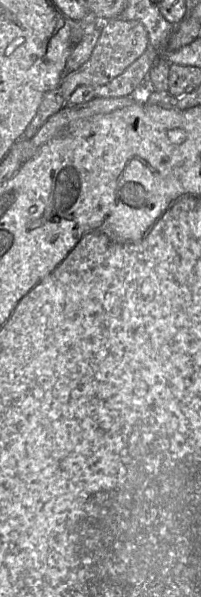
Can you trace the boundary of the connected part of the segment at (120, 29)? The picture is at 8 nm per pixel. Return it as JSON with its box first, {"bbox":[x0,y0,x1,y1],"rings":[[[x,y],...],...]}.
{"bbox":[22,18,148,138],"rings":[[[113,18],[102,22],[101,34],[90,59],[77,70],[66,72],[59,86],[45,95],[35,117],[26,128],[22,138],[32,138],[53,114],[67,105],[69,97],[79,86],[87,85],[96,88],[109,83],[122,74],[144,54],[148,48],[148,43],[148,33],[139,21]]]}

